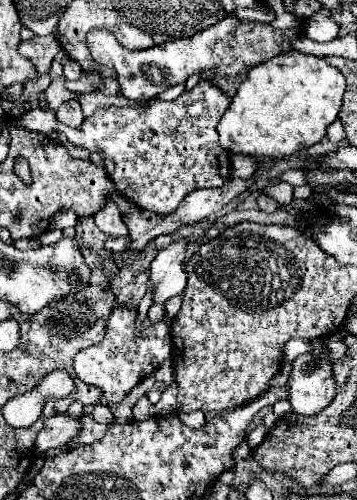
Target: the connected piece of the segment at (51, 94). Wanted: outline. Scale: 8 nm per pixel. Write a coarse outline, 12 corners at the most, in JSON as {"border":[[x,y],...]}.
{"border":[[63,76],[45,90],[45,108],[55,112],[75,94]]}

